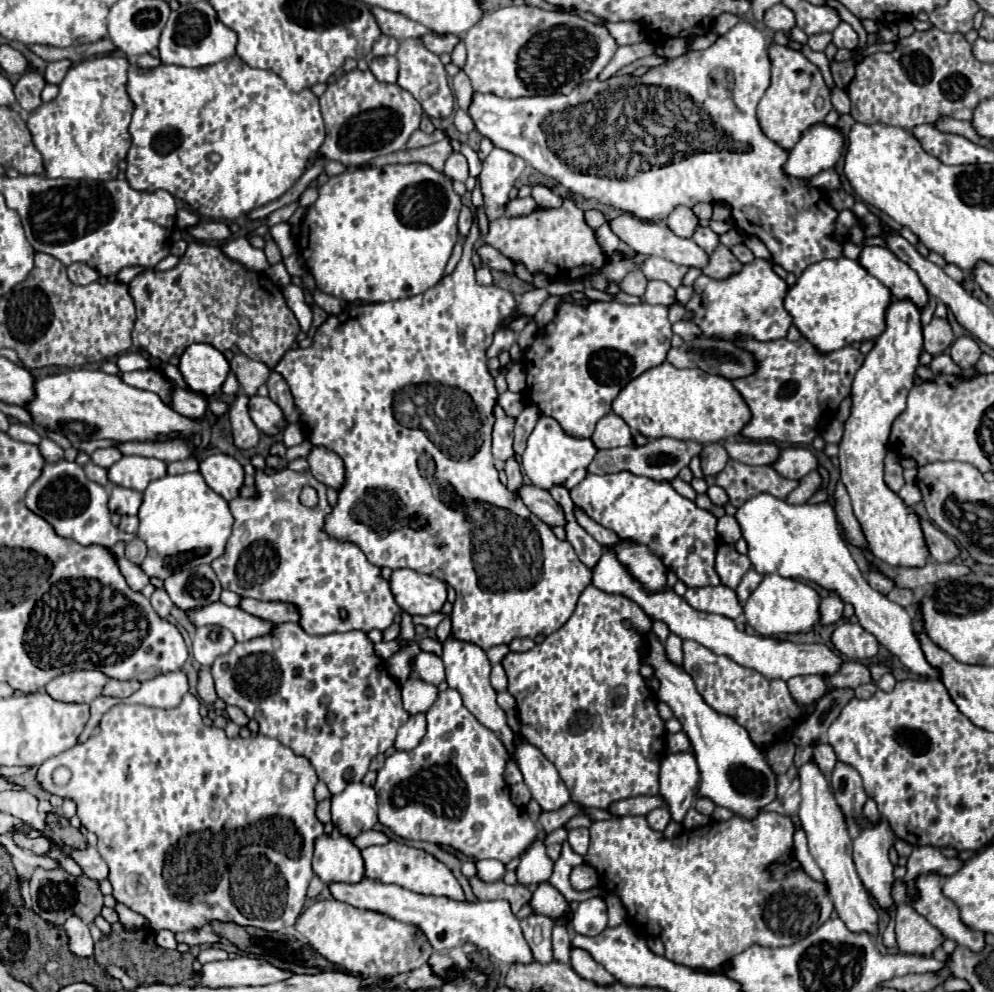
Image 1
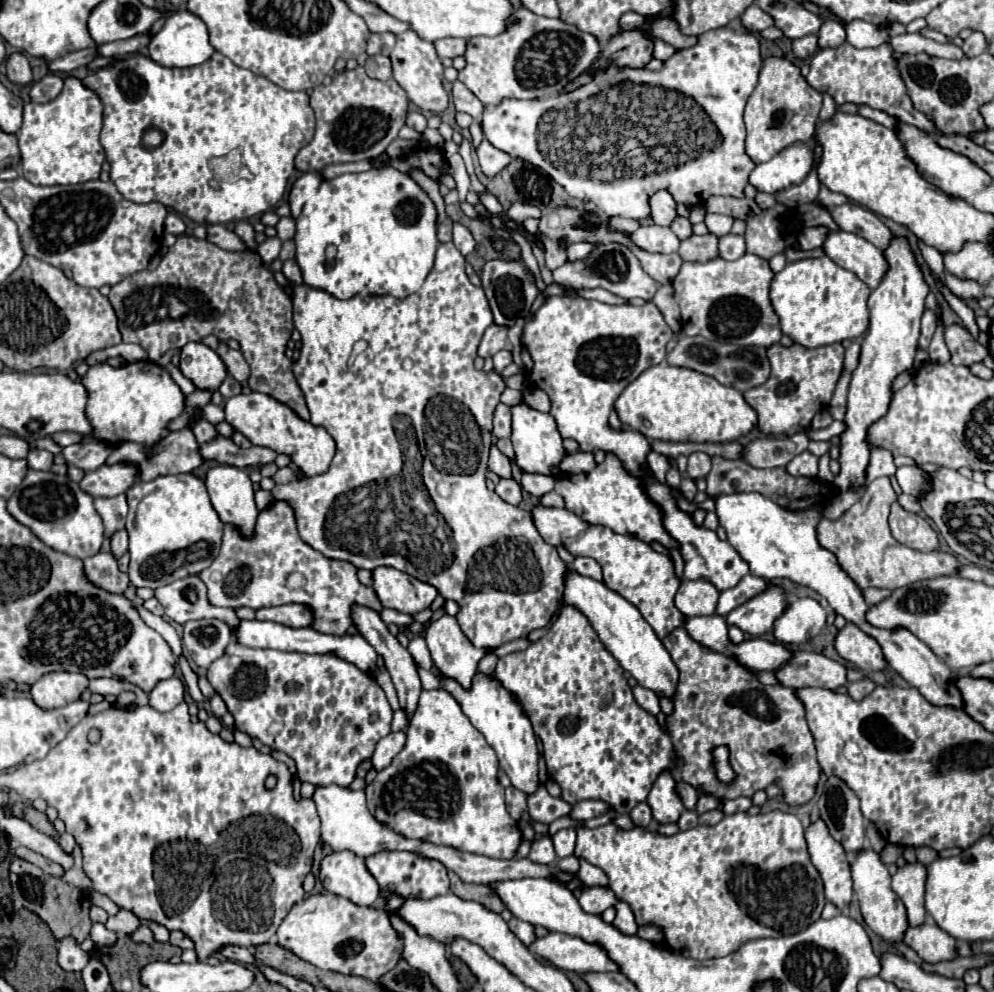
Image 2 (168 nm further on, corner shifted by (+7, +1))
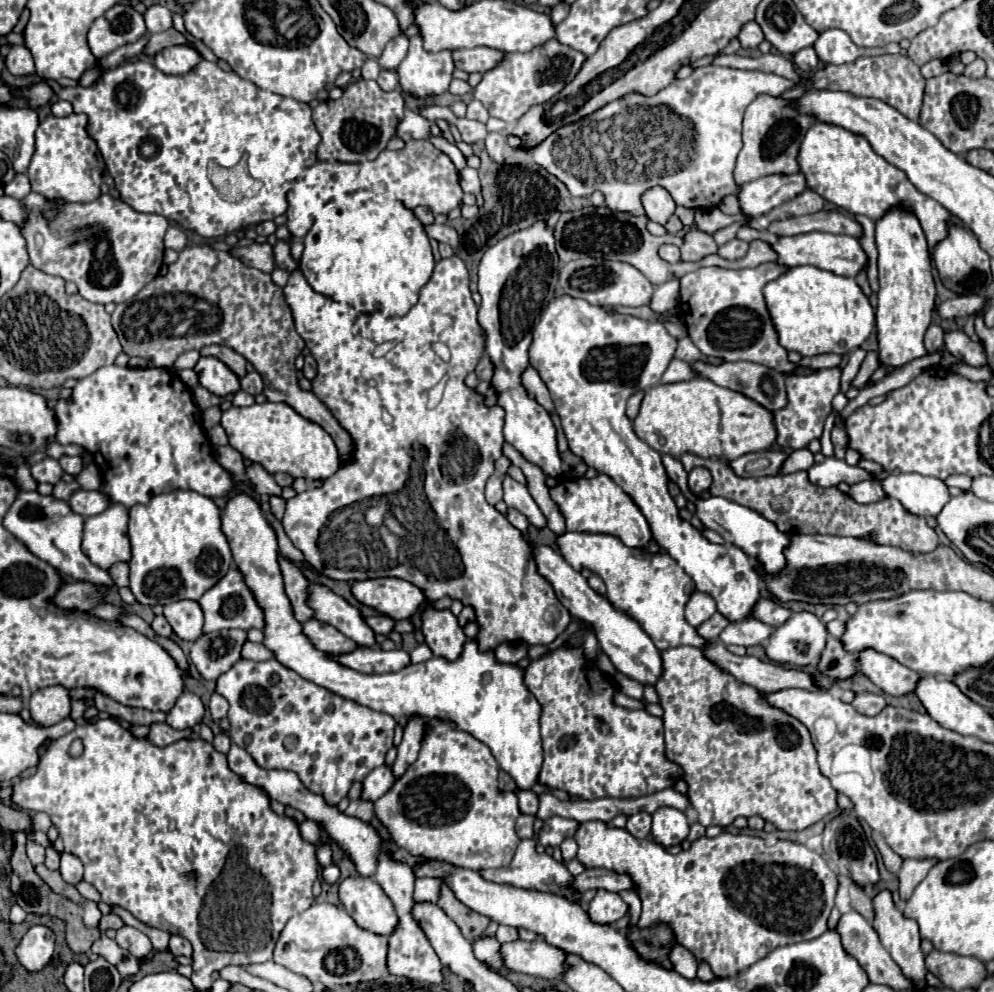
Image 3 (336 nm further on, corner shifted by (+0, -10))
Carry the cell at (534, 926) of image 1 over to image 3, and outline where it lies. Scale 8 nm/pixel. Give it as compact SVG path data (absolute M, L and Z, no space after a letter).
M500 925L498 931L496 931L496 939L500 943L508 943L508 941L516 941L518 939L518 931L514 927L506 927L506 925Z

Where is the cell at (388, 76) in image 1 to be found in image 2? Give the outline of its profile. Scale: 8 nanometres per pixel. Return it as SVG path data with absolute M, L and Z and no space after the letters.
M369 56L365 62L365 72L369 78L375 80L389 80L391 78L391 60L389 56Z

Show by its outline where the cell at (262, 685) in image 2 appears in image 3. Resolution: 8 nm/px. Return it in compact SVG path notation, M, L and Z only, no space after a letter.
M240 659L218 679L216 691L230 703L230 737L238 747L244 747L264 769L294 771L308 791L322 795L324 801L332 805L338 805L348 795L354 781L362 781L372 769L384 765L386 751L392 747L396 727L394 717L332 695L330 691L298 677L276 659L262 663Z

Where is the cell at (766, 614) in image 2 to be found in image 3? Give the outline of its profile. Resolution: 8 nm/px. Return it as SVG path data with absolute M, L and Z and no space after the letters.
M746 619L742 623L730 623L722 633L720 633L720 641L724 645L758 645L762 643L768 635L770 635L772 627L758 621L758 619Z

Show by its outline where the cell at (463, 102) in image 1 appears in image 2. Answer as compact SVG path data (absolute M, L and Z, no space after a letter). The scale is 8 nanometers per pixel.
M455 80L451 94L453 94L453 102L455 102L457 112L465 112L465 114L469 114L473 118L481 116L483 104L477 100L477 96L471 90L467 90L467 86L463 82Z

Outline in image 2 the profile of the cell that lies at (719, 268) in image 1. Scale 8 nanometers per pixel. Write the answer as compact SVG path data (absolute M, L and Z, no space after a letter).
M705 234L705 236L691 236L681 242L679 256L685 262L701 262L701 260L713 260L719 256L717 252L717 236L715 234Z

